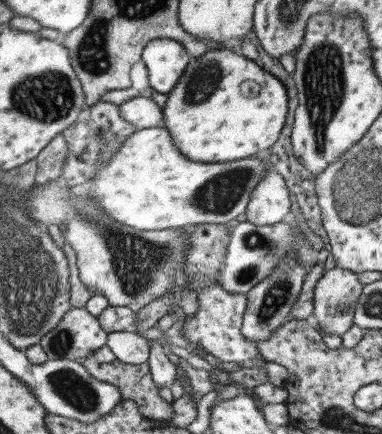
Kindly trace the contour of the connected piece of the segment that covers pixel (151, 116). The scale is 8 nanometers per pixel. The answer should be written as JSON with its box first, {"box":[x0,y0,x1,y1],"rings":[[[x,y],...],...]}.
{"box":[120,96,164,129],"rings":[[[138,96],[122,104],[120,115],[139,129],[164,127],[164,111],[153,98]]]}

